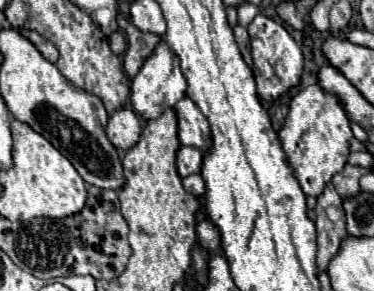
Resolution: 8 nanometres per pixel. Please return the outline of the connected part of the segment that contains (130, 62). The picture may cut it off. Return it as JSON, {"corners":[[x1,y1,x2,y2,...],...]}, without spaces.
{"corners":[[128,24,126,34,128,34,128,50,124,56,124,70,130,78,134,78,140,66,144,64,144,56,152,54,162,38,158,34,144,34,132,24]]}

